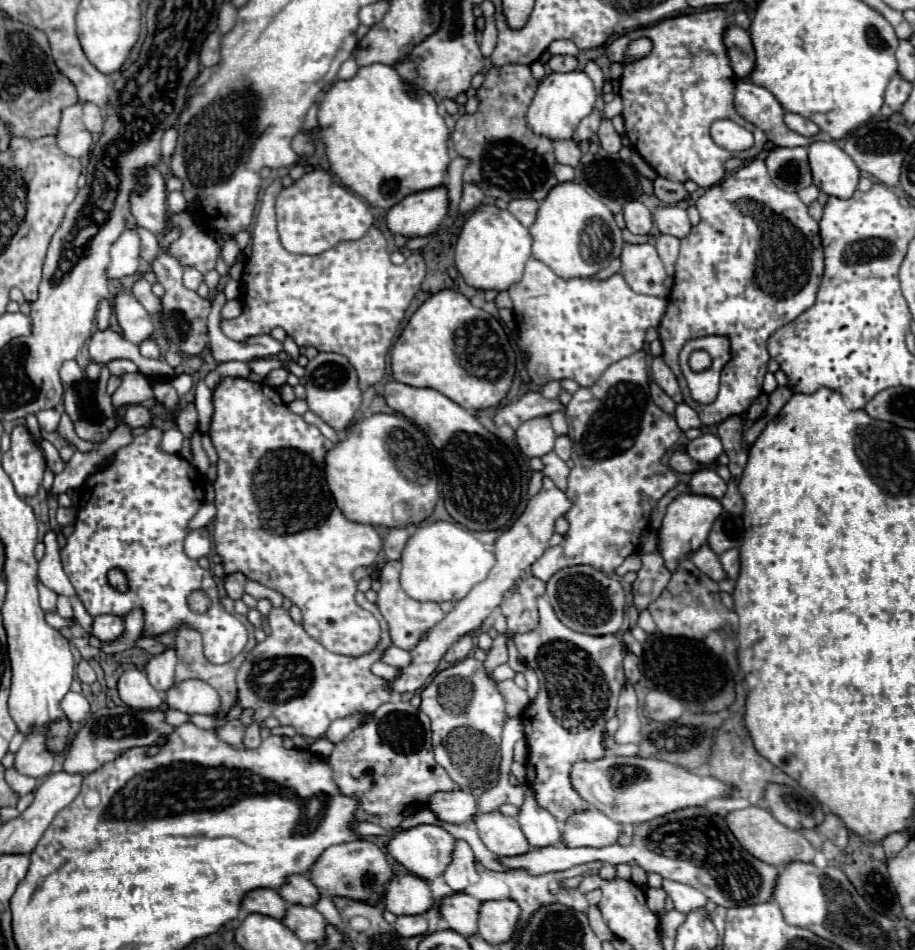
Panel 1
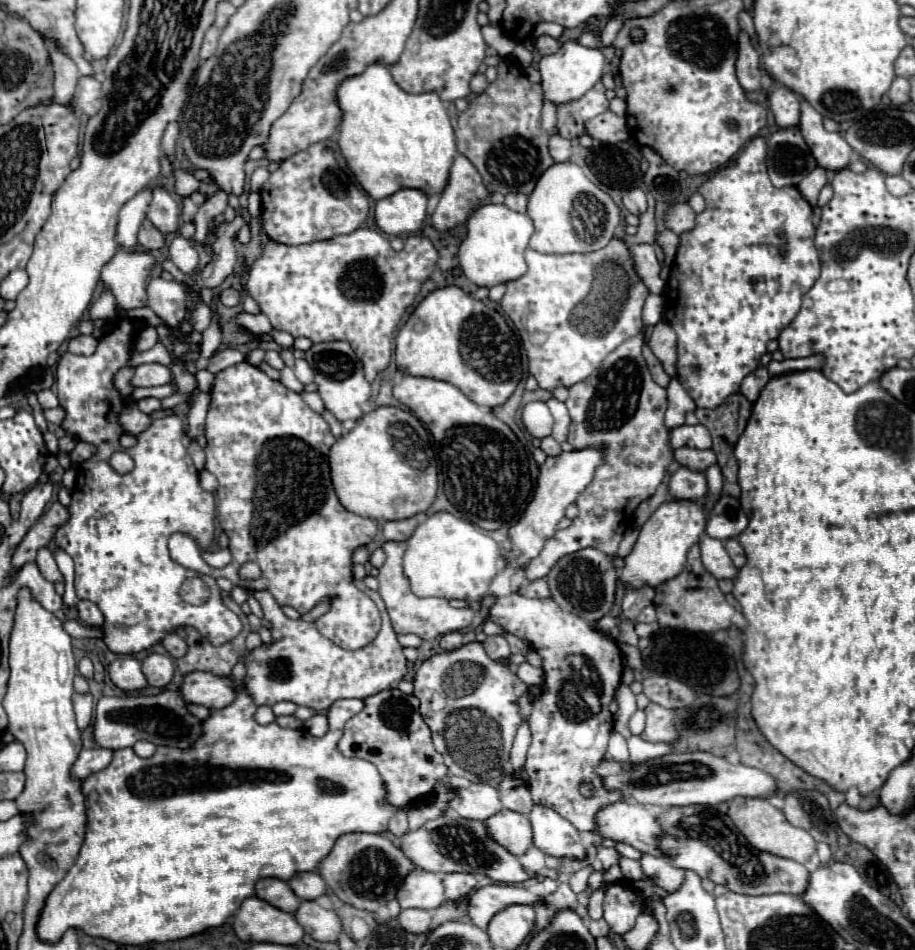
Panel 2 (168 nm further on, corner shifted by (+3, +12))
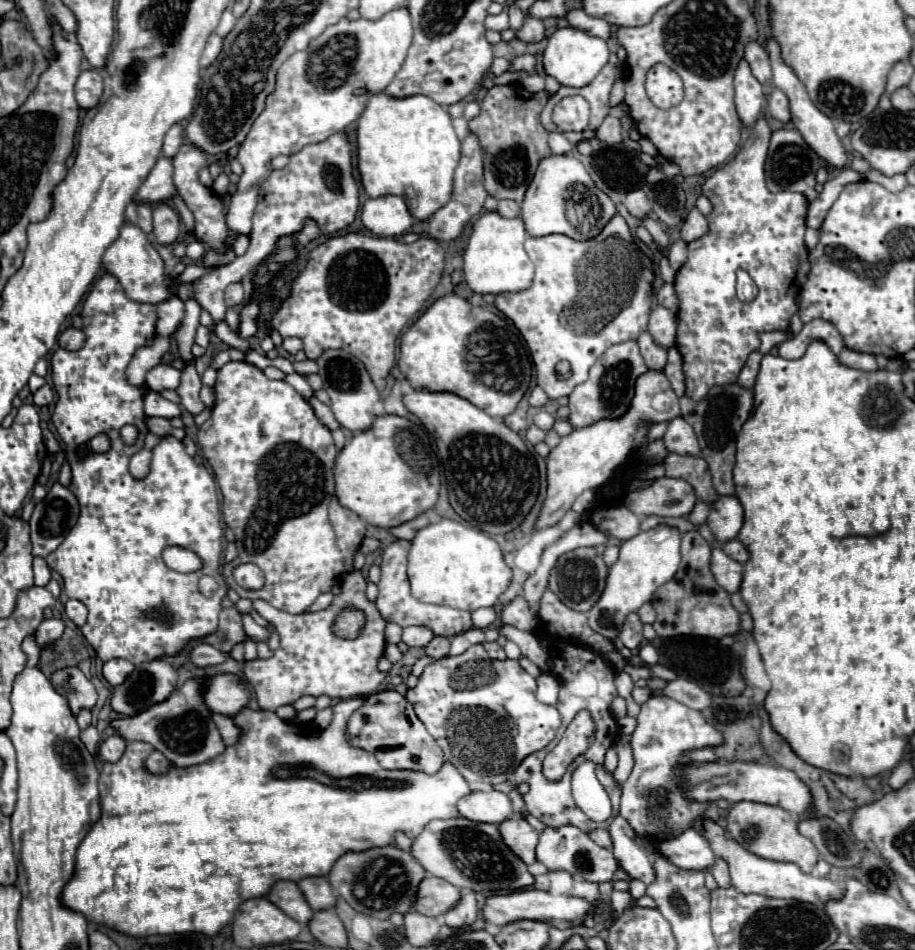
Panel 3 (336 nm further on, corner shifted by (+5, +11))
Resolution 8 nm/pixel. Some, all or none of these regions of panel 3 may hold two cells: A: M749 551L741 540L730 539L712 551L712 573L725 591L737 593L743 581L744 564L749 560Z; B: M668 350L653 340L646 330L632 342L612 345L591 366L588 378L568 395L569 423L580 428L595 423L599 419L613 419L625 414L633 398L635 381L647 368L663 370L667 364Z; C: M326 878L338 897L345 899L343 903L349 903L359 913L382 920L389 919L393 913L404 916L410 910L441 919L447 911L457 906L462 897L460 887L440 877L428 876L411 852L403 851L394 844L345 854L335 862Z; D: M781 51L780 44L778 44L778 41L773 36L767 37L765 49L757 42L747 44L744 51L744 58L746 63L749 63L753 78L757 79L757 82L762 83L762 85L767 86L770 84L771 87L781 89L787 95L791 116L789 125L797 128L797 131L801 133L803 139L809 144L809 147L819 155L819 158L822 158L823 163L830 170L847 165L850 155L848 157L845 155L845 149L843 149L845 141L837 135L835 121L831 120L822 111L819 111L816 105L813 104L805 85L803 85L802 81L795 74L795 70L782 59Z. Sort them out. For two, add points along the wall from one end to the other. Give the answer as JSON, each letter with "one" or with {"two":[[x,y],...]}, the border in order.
{"A":{"two":[[717,546],[730,558],[734,558],[743,564]]},"B":{"two":[[635,341],[640,356],[648,367]]},"C":{"two":[[427,876],[417,887],[416,899],[412,909]]},"D":{"two":[[765,48],[771,68],[770,83]]}}

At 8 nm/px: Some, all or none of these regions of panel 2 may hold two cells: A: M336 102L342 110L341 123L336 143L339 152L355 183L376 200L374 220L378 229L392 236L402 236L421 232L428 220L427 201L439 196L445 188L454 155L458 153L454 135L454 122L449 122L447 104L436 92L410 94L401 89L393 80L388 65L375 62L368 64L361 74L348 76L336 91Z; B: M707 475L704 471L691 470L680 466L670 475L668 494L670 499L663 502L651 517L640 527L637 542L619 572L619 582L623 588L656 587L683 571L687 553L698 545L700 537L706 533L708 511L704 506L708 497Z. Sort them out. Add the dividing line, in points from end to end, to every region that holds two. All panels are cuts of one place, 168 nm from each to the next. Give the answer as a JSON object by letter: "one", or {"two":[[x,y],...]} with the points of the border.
{"A":{"two":[[431,198],[424,191],[416,187],[400,187],[390,195],[382,197],[377,201]]},"B":{"two":[[671,498],[693,498],[703,502]]}}

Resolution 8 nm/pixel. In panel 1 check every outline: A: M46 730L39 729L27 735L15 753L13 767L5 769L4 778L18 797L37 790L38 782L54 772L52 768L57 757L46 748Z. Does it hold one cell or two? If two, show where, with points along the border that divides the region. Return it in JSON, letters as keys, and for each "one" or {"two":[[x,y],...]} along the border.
{"A":{"two":[[13,766],[20,773],[34,777],[38,781]]}}

